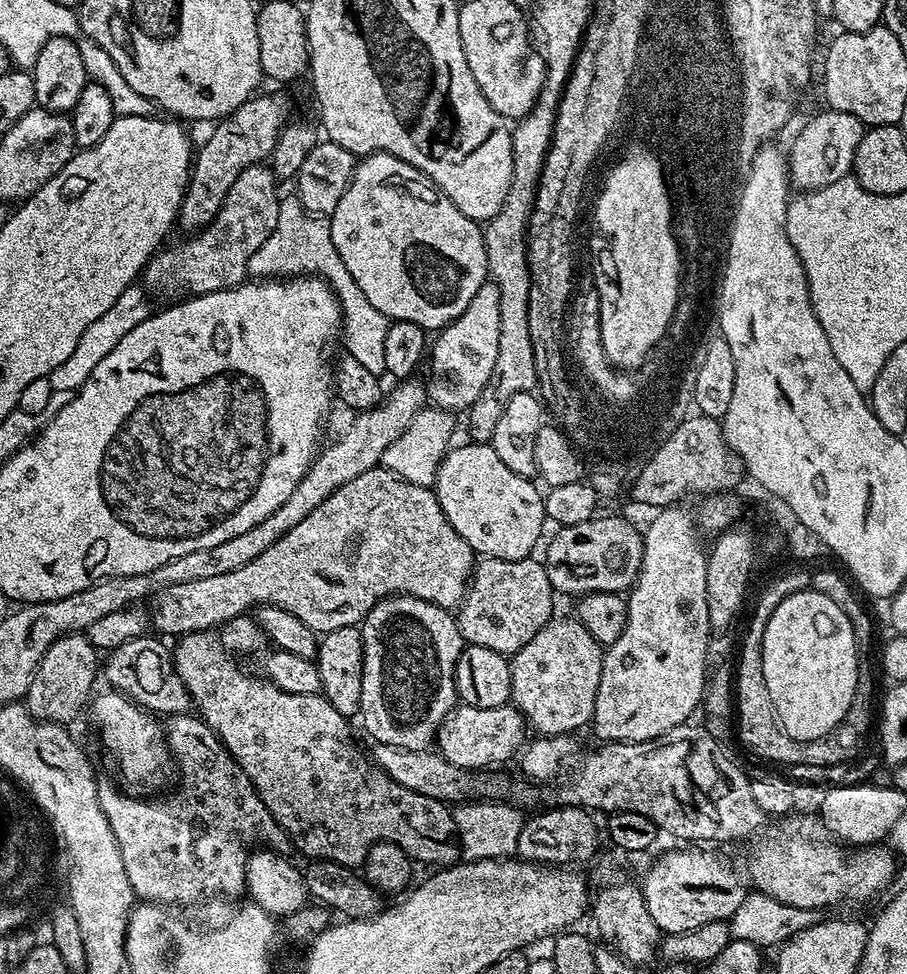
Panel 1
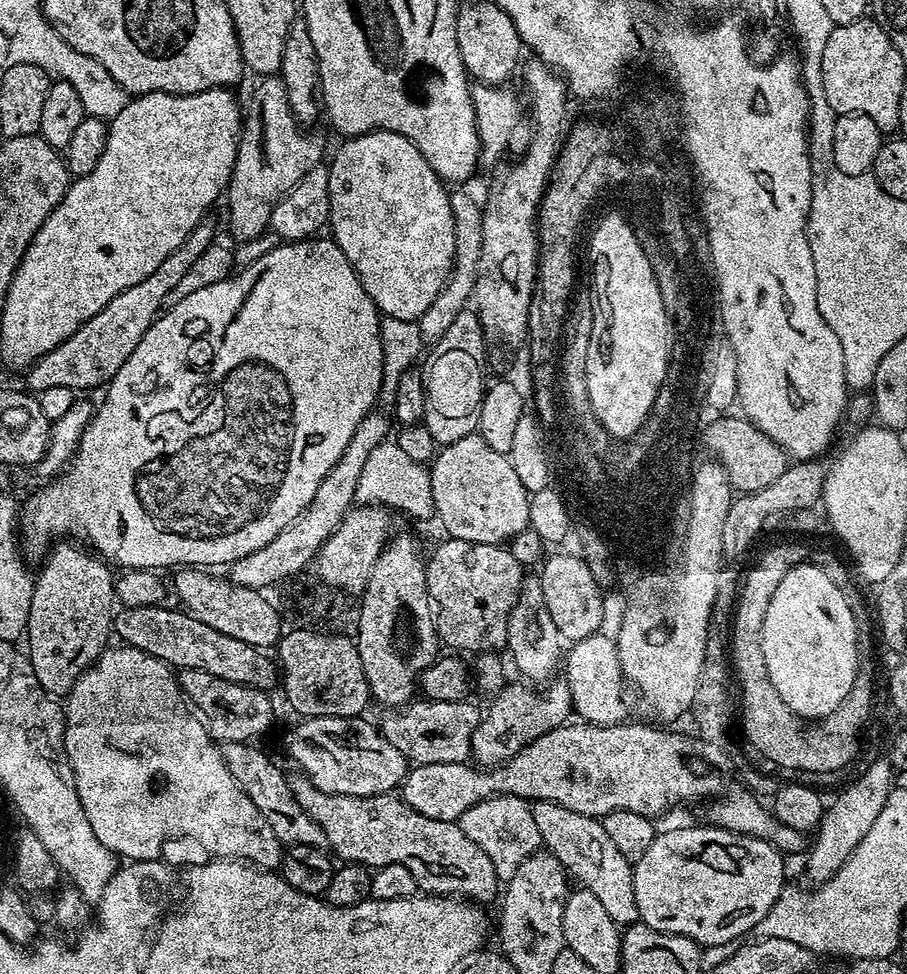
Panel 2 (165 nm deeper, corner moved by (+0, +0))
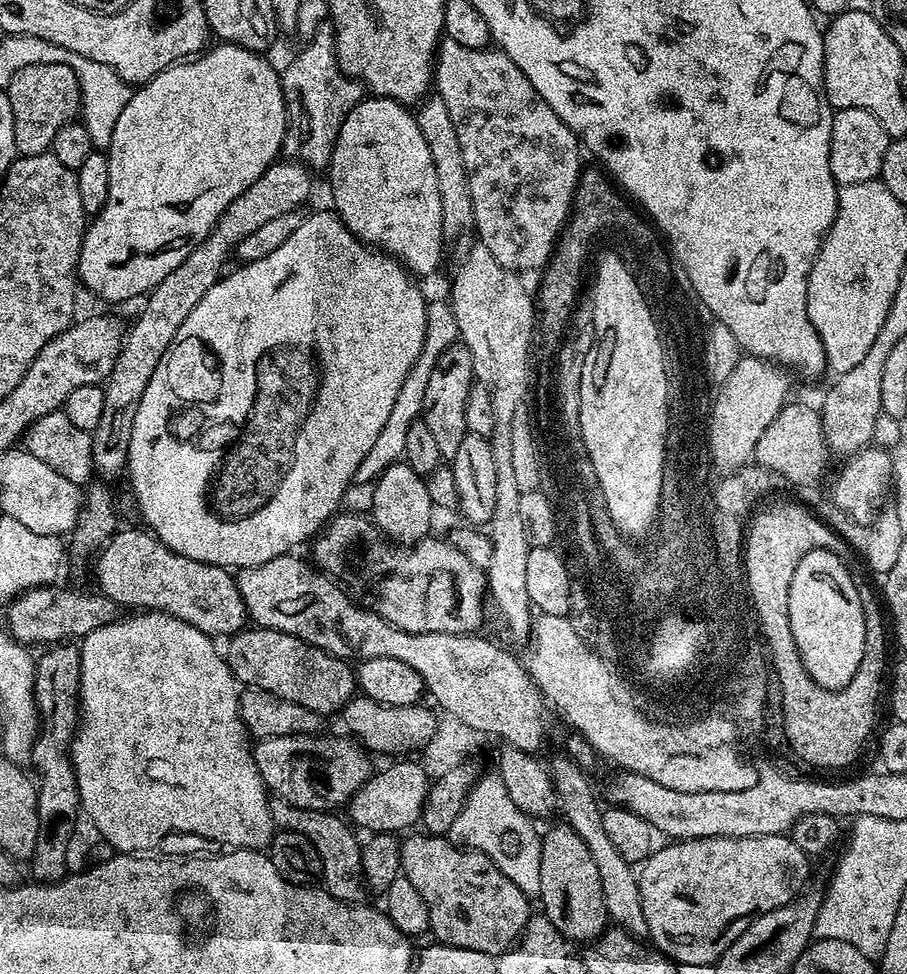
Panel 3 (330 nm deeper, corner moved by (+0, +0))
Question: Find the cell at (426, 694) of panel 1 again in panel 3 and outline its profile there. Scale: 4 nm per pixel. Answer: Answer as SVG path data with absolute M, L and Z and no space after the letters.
M392 464L372 484L371 519L375 527L385 537L391 538L397 545L411 546L425 539L432 528L434 505L425 477L420 476L409 464Z

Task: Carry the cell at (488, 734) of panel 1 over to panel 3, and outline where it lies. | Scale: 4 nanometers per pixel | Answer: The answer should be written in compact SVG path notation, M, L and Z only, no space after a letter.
M357 694L344 705L342 717L349 733L369 753L376 752L404 752L400 754L412 754L412 751L420 750L424 744L430 742L436 728L437 713L424 708L423 703L410 706L386 706L382 702L374 702L374 698L363 694Z

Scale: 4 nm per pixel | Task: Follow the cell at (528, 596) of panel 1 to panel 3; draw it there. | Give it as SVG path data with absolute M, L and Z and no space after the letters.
M341 511L332 517L311 541L310 560L321 572L343 582L349 589L357 588L362 595L368 596L367 607L378 613L395 628L414 634L472 634L484 620L484 600L486 604L486 572L474 566L462 550L448 543L447 539L432 540L425 538L411 546L397 546L385 538L374 527L367 515L358 512Z

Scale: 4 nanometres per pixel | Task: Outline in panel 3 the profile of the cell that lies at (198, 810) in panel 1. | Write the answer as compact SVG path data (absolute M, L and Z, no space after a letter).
M279 798L269 799L268 805L270 806L272 823L277 829L285 832L297 832L310 838L310 842L314 842L324 867L322 884L325 889L331 890L332 897L342 900L346 904L355 904L365 899L363 896L366 895L366 885L360 870L361 841L356 841L355 834L357 835L357 833L347 823L344 825L336 817L335 811L294 806Z

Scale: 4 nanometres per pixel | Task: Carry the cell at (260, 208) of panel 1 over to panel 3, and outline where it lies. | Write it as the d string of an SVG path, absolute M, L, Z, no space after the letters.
M325 22L322 26L318 26L318 30L305 44L308 45L280 72L280 85L286 101L289 123L288 134L284 138L284 148L289 157L299 158L309 169L324 170L332 162L332 151L336 145L338 130L342 130L346 114L354 110L358 101L365 99L366 89L361 81L347 76L336 65L336 34L332 30L331 23Z

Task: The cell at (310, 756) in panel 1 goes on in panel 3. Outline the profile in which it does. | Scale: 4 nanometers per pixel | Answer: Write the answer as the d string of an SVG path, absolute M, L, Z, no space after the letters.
M419 835L410 837L408 841L405 839L401 843L400 866L403 876L410 878L410 883L416 887L418 894L426 898L432 923L431 935L436 935L433 937L441 944L458 946L466 950L482 950L482 954L494 957L507 952L519 941L524 927L528 925L530 897L518 890L518 886L514 886L514 882L510 882L510 878L506 878L506 874L502 874L502 870L498 870L498 866L494 866L494 862L486 854L475 850L463 852L458 845L451 844L448 836Z

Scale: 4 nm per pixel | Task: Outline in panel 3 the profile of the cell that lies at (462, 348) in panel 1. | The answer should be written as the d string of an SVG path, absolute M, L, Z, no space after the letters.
M457 342L444 351L442 358L438 358L434 366L434 374L430 374L430 378L423 385L422 418L445 461L450 462L454 459L458 454L458 446L462 446L462 438L470 434L466 426L466 398L470 398L473 383L474 362L470 358L470 350L463 342Z

